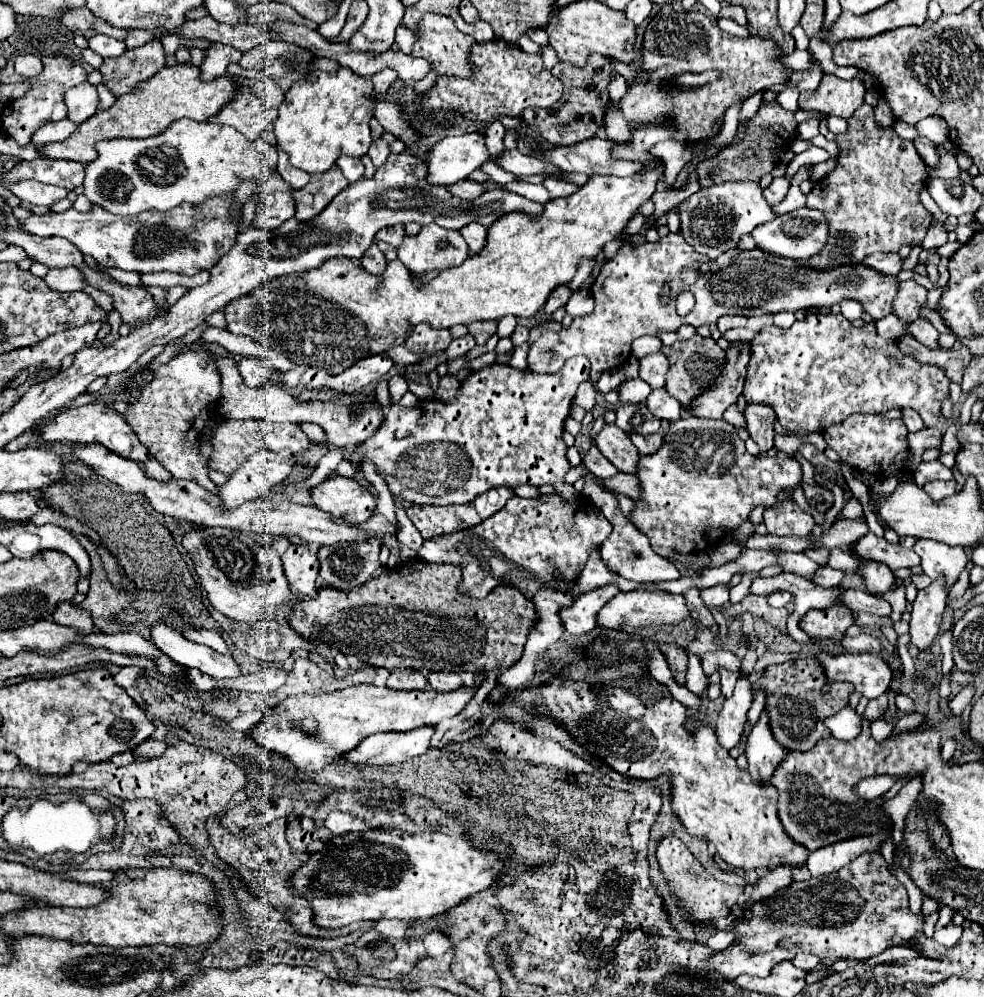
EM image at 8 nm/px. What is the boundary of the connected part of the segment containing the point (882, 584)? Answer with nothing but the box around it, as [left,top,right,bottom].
[857,563,895,597]

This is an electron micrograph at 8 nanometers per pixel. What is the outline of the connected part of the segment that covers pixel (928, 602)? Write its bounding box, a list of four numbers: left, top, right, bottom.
[909,581,947,651]

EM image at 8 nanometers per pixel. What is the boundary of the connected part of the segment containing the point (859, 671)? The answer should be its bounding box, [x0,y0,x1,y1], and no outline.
[819,653,893,699]

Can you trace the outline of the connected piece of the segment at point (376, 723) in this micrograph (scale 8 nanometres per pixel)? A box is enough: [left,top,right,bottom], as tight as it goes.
[249,685,473,773]

